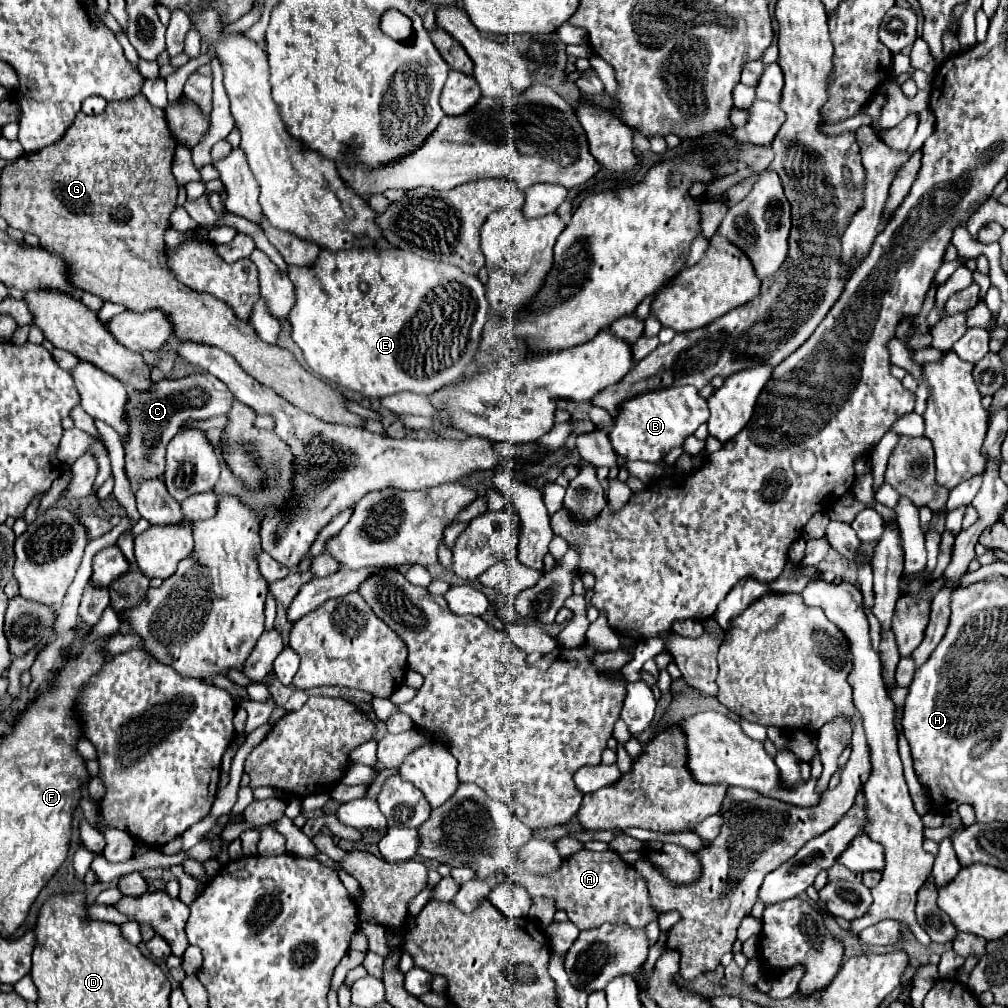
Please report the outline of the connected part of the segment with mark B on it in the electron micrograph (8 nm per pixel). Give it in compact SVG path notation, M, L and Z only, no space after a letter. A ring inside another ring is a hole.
M693 386L657 388L619 404L613 430L609 432L609 440L615 452L621 454L625 460L661 462L671 448L681 446L689 434L693 434L703 422L707 422L707 418L709 406L707 400L699 396L697 388Z

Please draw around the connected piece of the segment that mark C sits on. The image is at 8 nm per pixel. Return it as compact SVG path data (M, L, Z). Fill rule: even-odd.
M207 372L177 380L157 380L153 382L151 390L131 392L125 404L125 422L129 426L129 434L123 438L125 474L131 490L137 492L143 482L161 478L165 474L167 444L183 422L187 422L189 418L207 420L211 416L225 414L231 408L231 400L233 394L229 392L229 388Z

